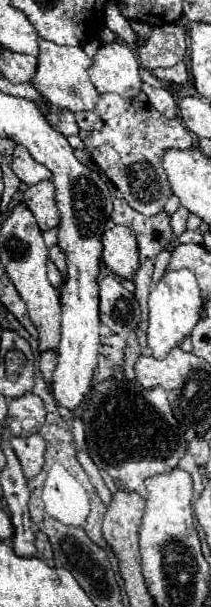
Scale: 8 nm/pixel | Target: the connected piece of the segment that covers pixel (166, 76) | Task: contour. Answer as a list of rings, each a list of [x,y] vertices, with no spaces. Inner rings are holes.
[[[185,62],[175,64],[173,68],[157,68],[153,70],[153,76],[157,76],[159,80],[167,82],[167,84],[187,84],[188,71]]]

